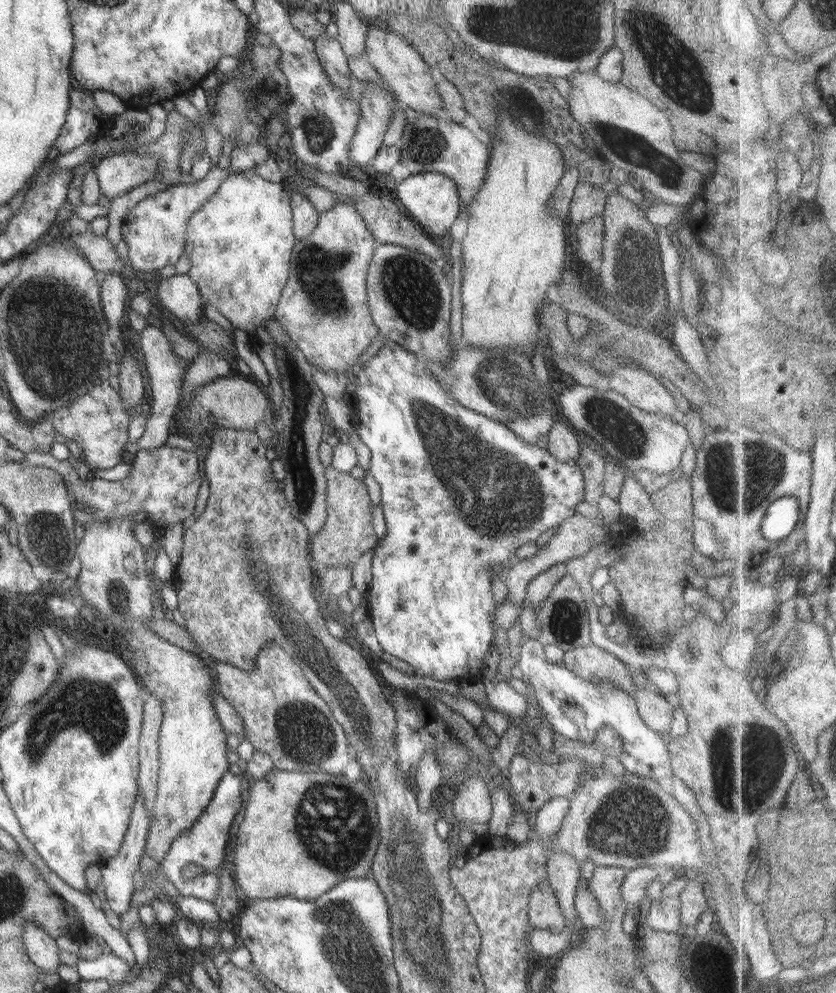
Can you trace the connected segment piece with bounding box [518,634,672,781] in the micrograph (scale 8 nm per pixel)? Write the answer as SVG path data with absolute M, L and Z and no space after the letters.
M521 634L520 642L520 660L518 664L523 668L526 682L535 690L534 702L544 713L543 721L548 723L552 733L570 738L570 740L590 742L592 738L596 738L602 728L612 728L622 738L622 753L620 753L619 762L624 765L628 772L660 781L672 774L668 743L664 742L663 734L651 730L642 720L634 697L622 688L618 688L616 684L612 684L612 682L604 680L600 684L592 684L590 680L584 680L584 678L574 674L563 662L551 663L546 661L544 655L545 644L538 639L534 639L534 637L526 637L526 635Z

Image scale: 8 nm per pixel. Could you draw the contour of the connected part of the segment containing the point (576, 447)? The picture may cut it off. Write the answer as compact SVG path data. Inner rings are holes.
M554 416L549 437L549 451L559 462L576 462L580 455L579 434L568 424L568 421Z

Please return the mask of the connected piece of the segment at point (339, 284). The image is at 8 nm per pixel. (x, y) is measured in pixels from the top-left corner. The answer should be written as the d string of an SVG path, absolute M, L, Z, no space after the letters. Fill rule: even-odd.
M350 201L337 202L332 209L320 213L316 229L307 238L297 240L290 258L288 282L282 288L275 318L310 365L324 371L347 372L359 360L358 356L374 342L374 338L381 334L370 314L366 288L369 264L377 246L378 242L364 218Z

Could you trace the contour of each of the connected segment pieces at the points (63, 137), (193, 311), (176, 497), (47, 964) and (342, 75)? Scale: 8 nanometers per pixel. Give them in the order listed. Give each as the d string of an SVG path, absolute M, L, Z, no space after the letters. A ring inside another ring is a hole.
M73 88L69 94L70 105L66 112L66 122L56 142L52 142L52 147L57 148L59 154L72 151L90 139L107 135L114 118L98 110L88 94Z
M186 273L162 279L158 287L162 307L184 324L198 323L205 315L205 305L196 283Z
M163 448L144 450L138 449L132 462L132 475L118 482L104 479L80 479L76 469L69 460L56 460L49 452L28 452L24 463L35 466L45 466L56 470L66 481L68 493L76 500L76 509L90 506L96 513L108 519L112 517L134 516L138 512L146 514L146 521L158 523L167 527L178 523L194 514L198 490L202 483L202 476L198 472L198 456L196 452L180 448Z
M28 922L23 927L23 944L30 961L40 972L56 974L61 966L59 949L52 939L38 924Z
M324 33L313 41L315 42L315 51L324 71L326 71L326 75L328 75L328 79L337 88L349 92L351 71L348 68L346 53L342 50L342 45L338 42L338 39L327 37L327 34Z

